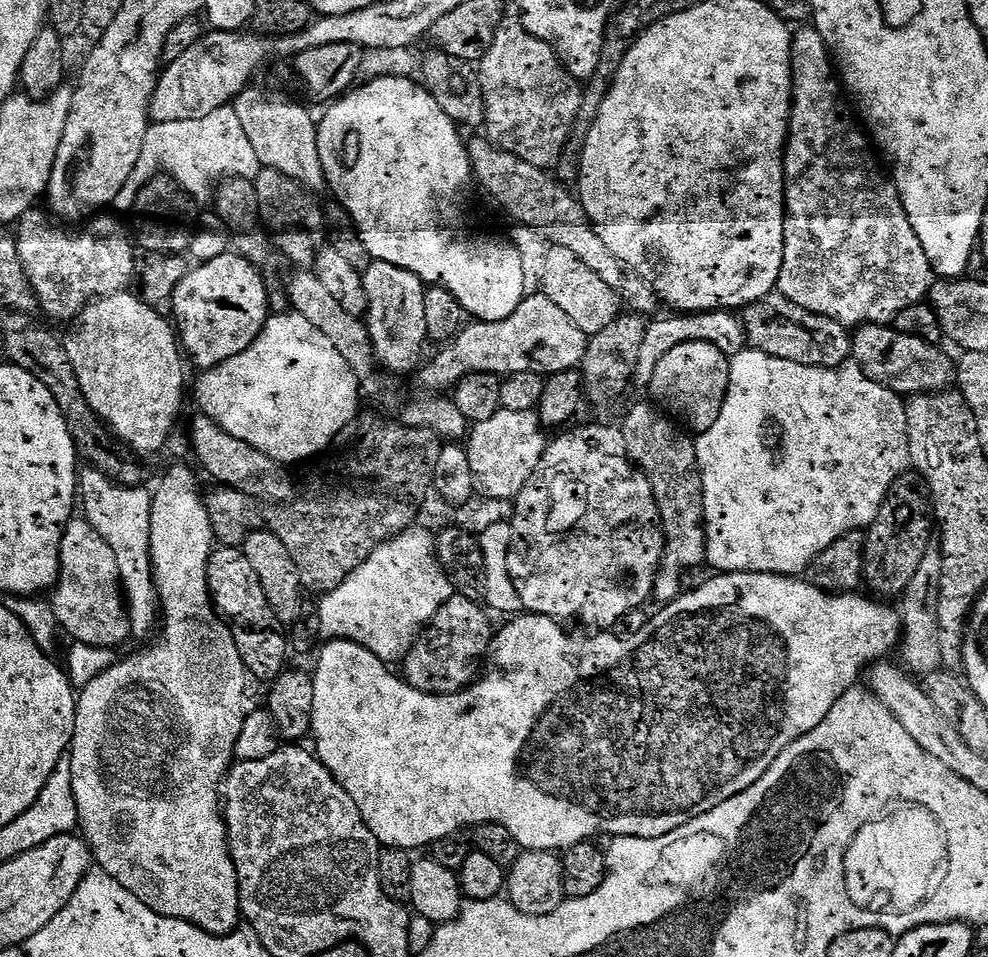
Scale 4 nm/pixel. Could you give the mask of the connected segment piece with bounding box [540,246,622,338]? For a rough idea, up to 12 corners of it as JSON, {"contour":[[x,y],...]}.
{"contour":[[555,246],[542,295],[578,330],[597,336],[622,315],[618,294]]}

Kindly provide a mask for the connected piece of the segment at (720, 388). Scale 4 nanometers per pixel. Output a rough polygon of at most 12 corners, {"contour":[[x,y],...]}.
{"contour":[[706,342],[674,346],[651,399],[685,429],[710,430],[729,357]]}

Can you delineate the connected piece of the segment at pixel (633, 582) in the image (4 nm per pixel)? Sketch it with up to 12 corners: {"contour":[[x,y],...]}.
{"contour":[[619,427],[545,448],[510,516],[536,618],[653,599],[654,490]]}

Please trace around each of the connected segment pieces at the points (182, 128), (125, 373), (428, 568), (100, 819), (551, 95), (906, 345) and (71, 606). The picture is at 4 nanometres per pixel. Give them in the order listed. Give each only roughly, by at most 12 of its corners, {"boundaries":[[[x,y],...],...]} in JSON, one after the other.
{"boundaries":[[[235,107],[152,124],[114,208],[161,174],[193,200],[261,167]],[[127,291],[64,340],[82,394],[137,454],[184,404],[177,329]],[[413,526],[319,597],[325,641],[403,661],[454,594]],[[196,476],[154,488],[162,631],[79,689],[95,867],[241,927],[222,785],[250,673]],[[523,23],[478,62],[487,139],[557,167],[581,81]],[[887,324],[852,332],[851,359],[905,398],[953,387],[937,345]],[[74,518],[50,603],[74,642],[131,637],[114,550]]]}

